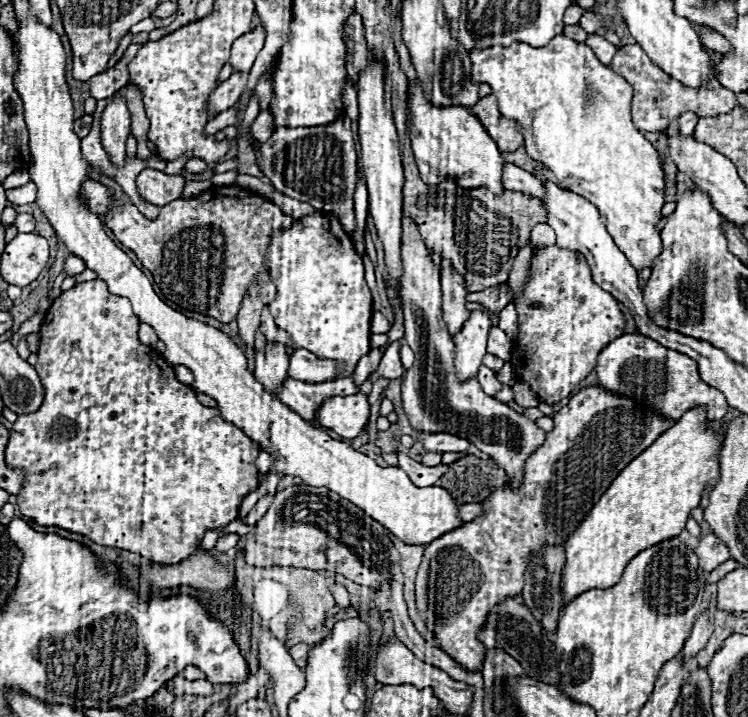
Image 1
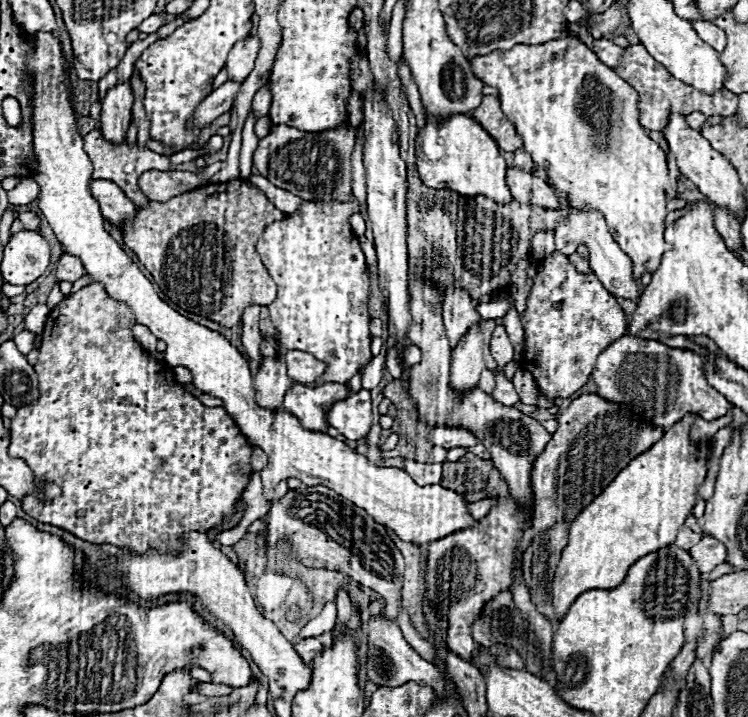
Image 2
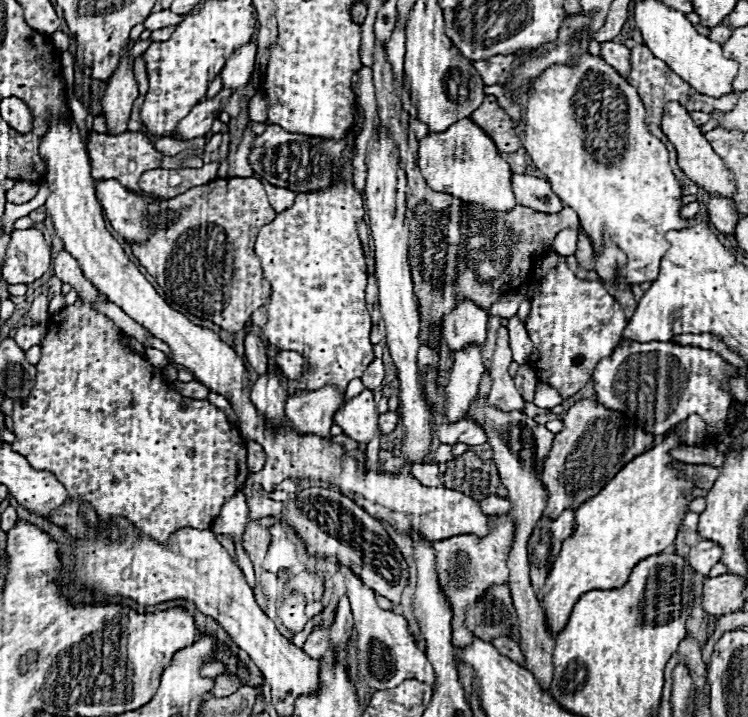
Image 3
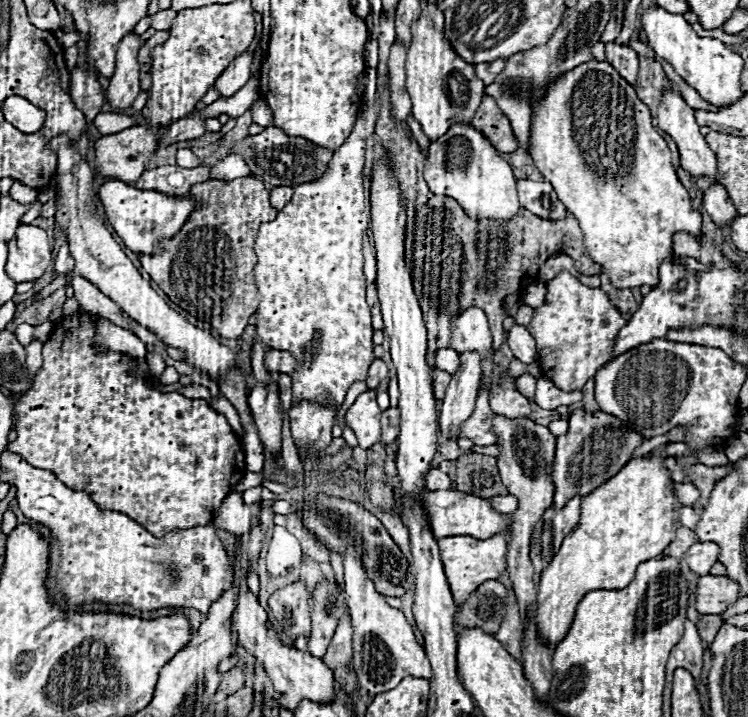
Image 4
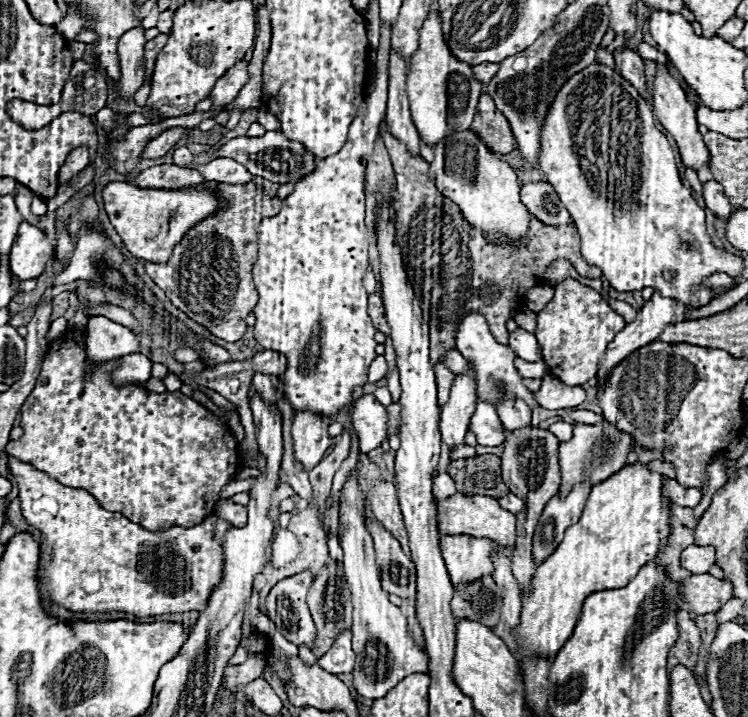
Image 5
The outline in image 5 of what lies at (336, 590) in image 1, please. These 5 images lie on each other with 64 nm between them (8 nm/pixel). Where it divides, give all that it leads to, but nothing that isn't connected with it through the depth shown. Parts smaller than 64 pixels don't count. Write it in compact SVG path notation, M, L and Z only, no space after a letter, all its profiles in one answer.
M344 630L338 634L338 638L334 640L332 648L318 660L318 664L332 672L332 674L346 674L352 670L354 666L354 658L356 654L352 652L352 646L350 646L350 638L352 638L352 632L350 630Z

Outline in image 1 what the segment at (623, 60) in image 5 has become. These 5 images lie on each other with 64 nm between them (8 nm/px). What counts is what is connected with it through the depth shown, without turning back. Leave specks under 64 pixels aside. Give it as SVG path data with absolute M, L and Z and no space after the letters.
M588 34L586 44L594 50L594 54L598 56L598 60L600 60L602 64L610 64L612 56L614 56L614 54L616 54L616 50L618 50L614 44L606 42L606 40L604 40L604 36L600 36L600 34Z

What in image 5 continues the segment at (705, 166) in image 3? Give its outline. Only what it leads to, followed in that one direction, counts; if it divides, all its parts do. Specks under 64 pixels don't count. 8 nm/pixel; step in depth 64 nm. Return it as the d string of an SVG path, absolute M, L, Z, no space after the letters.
M660 64L660 72L656 74L656 80L654 80L654 116L660 120L662 128L666 128L678 148L680 148L680 156L682 156L682 162L686 168L692 168L692 170L700 170L702 166L710 164L712 162L712 156L698 132L698 124L696 124L696 106L692 106L688 100L686 100L686 94L682 92L682 88L678 86L678 82L668 74L666 66Z

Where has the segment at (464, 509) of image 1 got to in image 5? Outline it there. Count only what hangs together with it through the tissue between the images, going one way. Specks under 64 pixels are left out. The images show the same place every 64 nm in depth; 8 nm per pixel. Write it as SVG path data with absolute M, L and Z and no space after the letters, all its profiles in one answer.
M508 494L508 496L504 496L504 498L498 498L498 504L500 504L504 510L512 512L512 514L516 514L516 512L520 512L520 510L524 508L524 502L522 502L518 496L514 496L514 494Z

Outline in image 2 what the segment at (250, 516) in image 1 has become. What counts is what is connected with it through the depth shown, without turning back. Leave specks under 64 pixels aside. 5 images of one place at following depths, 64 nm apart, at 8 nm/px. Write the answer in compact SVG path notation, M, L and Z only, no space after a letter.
M40 30L26 32L26 40L30 44L30 52L26 56L26 94L32 108L30 120L34 154L38 160L36 174L32 176L40 186L38 208L50 222L50 228L64 244L66 252L78 256L84 264L84 270L96 282L102 282L112 298L124 300L132 308L138 324L148 326L158 340L166 342L168 348L164 352L164 362L168 366L188 368L194 374L194 388L220 398L226 414L236 422L242 434L268 454L268 466L260 472L266 500L275 501L274 486L286 478L298 478L306 486L322 484L364 508L378 524L394 530L400 540L410 544L428 544L458 530L476 526L478 520L468 516L468 502L464 502L462 496L456 496L456 492L438 484L418 486L408 476L408 472L400 468L374 466L366 456L356 454L344 442L324 432L306 430L290 412L284 412L282 408L268 410L256 404L256 388L244 354L238 352L230 340L226 340L216 330L192 322L170 308L154 292L150 280L138 270L132 258L128 258L118 242L104 230L100 208L88 190L92 180L92 164L82 148L82 136L76 130L74 110L66 92L66 58L60 40L52 32Z

